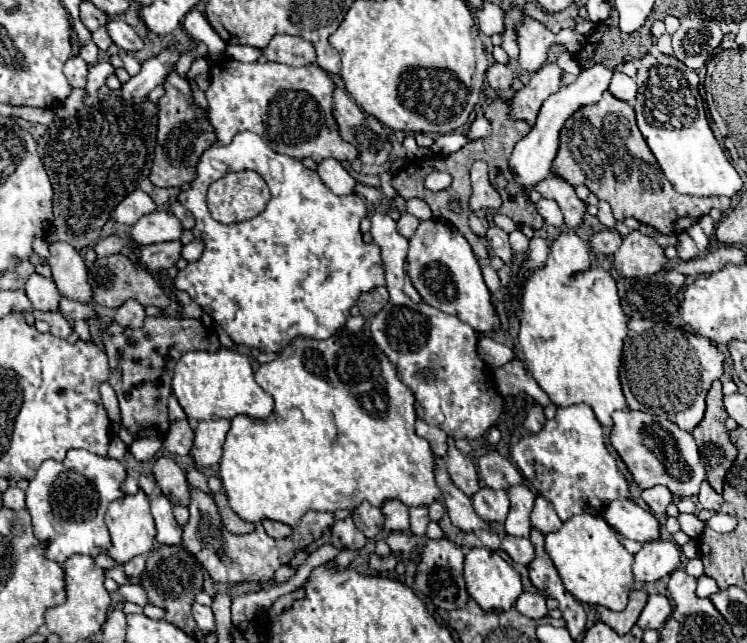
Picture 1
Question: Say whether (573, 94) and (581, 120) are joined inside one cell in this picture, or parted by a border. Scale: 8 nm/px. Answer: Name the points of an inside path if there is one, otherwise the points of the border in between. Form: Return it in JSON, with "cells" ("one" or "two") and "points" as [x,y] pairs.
{"cells":"two","points":[[552,173],[552,167],[559,149],[560,131],[566,119],[579,108],[599,102],[602,95],[608,91]]}

